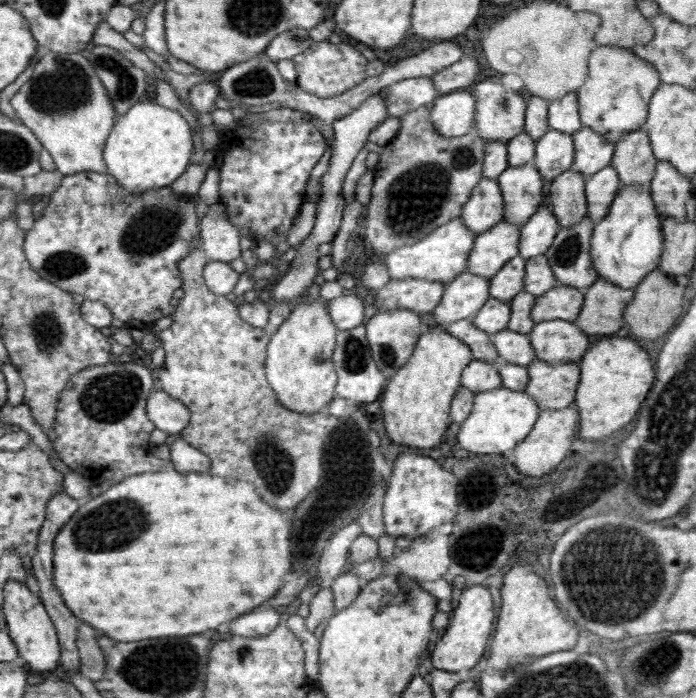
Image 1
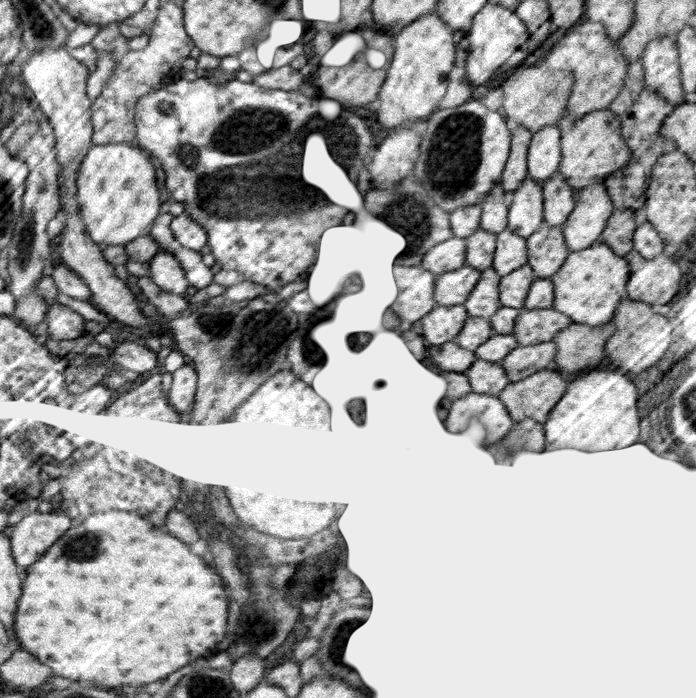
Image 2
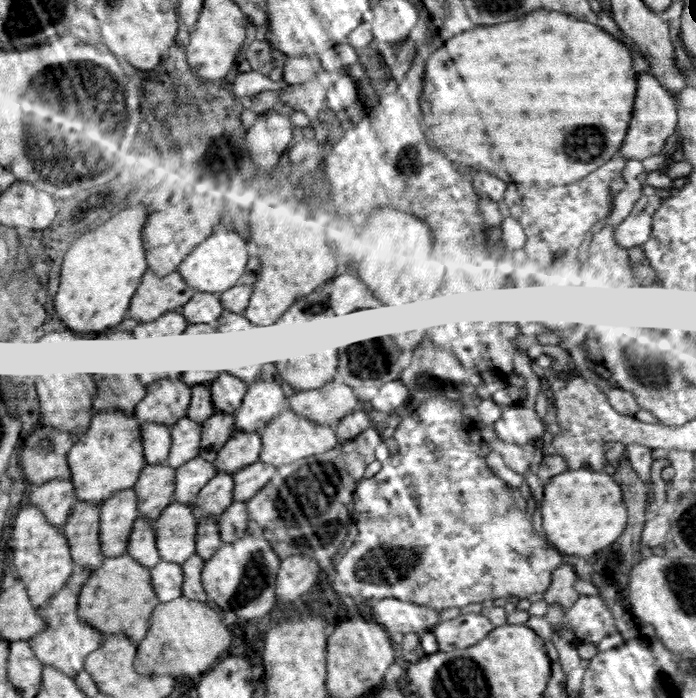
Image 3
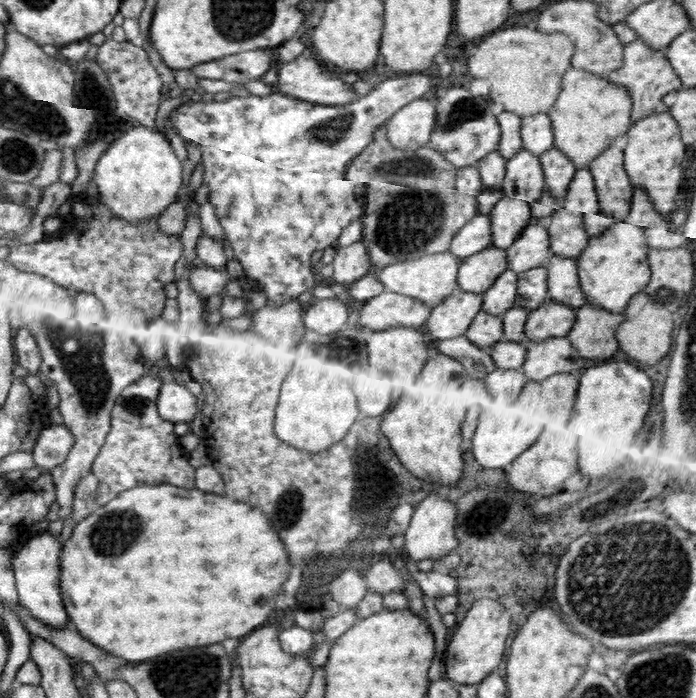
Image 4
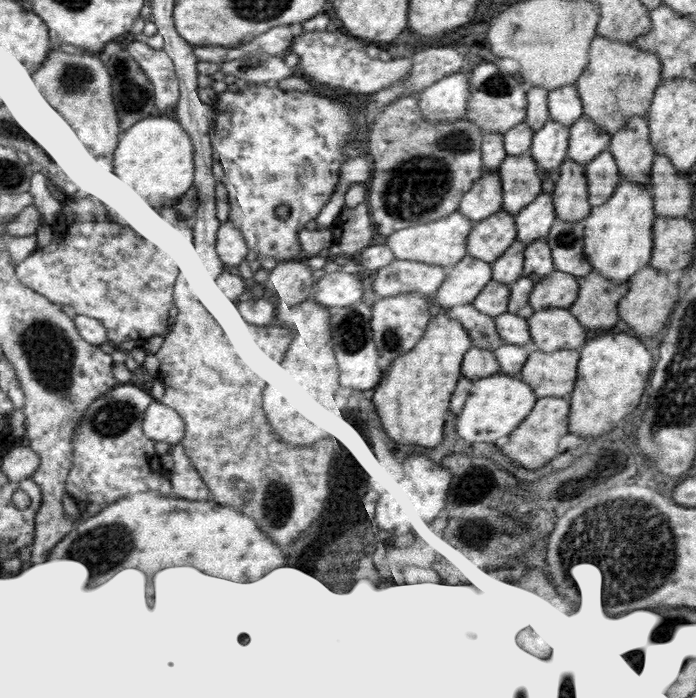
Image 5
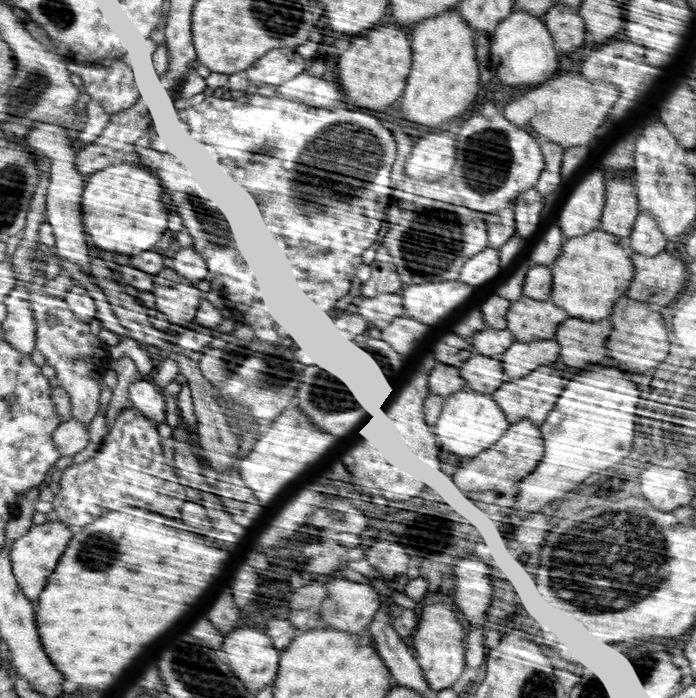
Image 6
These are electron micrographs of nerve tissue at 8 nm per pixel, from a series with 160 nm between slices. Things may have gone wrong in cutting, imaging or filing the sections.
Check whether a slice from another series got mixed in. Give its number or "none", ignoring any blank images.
none

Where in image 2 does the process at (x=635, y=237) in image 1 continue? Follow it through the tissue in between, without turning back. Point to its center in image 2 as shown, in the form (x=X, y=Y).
(x=592, y=282)

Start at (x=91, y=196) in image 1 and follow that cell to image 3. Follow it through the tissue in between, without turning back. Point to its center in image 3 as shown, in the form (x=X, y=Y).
(x=585, y=421)

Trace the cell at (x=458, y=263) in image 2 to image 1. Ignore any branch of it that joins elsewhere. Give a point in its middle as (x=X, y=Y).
(x=486, y=210)

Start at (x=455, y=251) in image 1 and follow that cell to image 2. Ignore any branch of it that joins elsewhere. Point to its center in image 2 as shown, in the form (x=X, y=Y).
(x=408, y=291)

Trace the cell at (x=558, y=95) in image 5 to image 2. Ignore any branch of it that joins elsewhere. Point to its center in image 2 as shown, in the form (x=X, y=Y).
(x=544, y=157)

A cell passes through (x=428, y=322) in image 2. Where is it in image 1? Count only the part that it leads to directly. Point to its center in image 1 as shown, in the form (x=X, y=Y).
(x=464, y=297)

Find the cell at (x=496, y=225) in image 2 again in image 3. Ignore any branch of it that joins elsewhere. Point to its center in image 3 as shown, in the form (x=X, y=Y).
(x=208, y=540)

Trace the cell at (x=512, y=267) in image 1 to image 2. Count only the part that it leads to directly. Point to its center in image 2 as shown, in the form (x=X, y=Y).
(x=483, y=303)

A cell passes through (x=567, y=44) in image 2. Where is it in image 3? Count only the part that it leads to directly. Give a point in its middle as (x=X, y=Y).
(x=111, y=664)

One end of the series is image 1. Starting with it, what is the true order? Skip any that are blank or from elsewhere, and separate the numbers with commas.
1, 5, 4, 3, 6, 2

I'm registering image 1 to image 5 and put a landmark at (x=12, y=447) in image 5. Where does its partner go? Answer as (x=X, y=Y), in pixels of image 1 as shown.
(x=16, y=426)

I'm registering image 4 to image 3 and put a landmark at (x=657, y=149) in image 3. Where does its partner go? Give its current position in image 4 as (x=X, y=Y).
(x=38, y=525)

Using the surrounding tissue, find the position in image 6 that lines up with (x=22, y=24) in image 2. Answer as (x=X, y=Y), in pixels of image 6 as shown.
(x=19, y=65)

